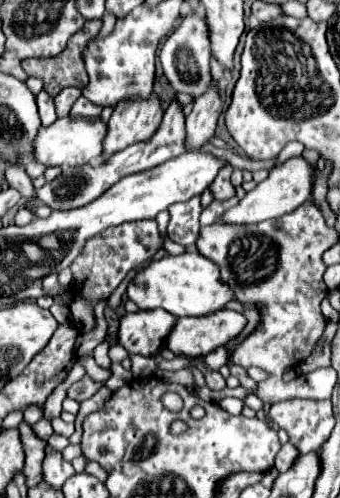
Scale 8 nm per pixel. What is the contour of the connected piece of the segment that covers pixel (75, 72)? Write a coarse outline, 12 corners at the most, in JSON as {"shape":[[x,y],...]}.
{"shape":[[86,21],[58,57],[24,59],[22,69],[42,79],[52,97],[84,89],[82,49],[102,21]]}

